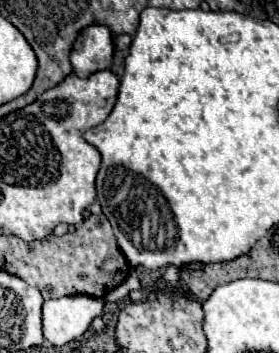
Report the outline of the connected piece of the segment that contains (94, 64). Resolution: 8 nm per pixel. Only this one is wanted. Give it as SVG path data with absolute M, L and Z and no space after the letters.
M89 25L79 33L73 51L71 51L71 65L73 73L85 77L89 73L101 71L111 67L115 53L115 39L109 25Z

